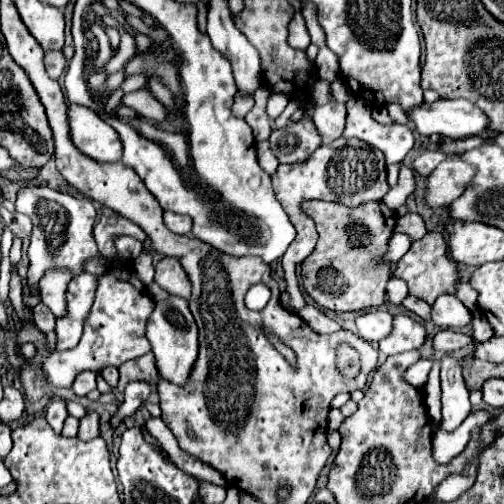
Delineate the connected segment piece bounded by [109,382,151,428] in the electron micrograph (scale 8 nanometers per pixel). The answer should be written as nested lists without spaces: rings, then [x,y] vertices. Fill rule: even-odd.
[[[129,382],[125,386],[125,400],[123,400],[123,404],[117,408],[115,416],[109,420],[111,428],[117,428],[125,418],[133,416],[139,410],[139,406],[149,398],[149,392],[151,392],[151,388],[149,388],[147,382]]]

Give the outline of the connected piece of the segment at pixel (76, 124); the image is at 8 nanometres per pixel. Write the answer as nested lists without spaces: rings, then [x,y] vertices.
[[[69,104],[69,126],[73,144],[89,158],[99,162],[117,162],[123,154],[119,134],[87,106]]]

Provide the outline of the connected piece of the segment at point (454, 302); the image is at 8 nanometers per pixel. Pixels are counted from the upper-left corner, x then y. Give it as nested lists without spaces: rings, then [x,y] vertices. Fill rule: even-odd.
[[[445,294],[435,300],[431,310],[431,320],[433,324],[443,328],[463,328],[471,322],[471,314],[457,296]]]

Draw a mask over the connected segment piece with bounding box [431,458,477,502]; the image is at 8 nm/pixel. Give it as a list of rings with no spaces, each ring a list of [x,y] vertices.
[[[477,458],[471,460],[471,466],[469,466],[467,474],[463,474],[463,476],[453,474],[453,476],[449,476],[447,480],[443,480],[443,482],[435,488],[435,492],[433,492],[431,498],[439,500],[439,502],[457,500],[463,492],[467,492],[467,490],[473,486],[473,482],[475,482],[475,472],[477,472]]]

